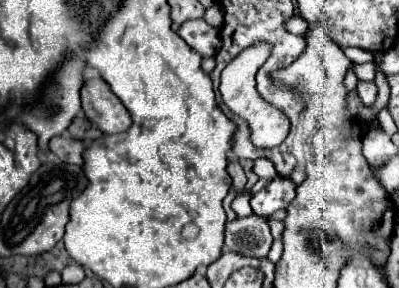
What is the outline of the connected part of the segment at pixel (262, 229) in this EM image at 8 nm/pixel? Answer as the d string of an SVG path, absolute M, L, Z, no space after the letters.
M248 216L226 224L226 248L242 254L266 258L272 246L272 234L266 218Z

